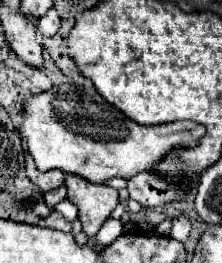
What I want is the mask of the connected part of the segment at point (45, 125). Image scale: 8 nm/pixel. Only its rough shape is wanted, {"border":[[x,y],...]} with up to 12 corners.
{"border":[[104,98],[24,102],[40,170],[130,180],[206,134],[140,126]]}

